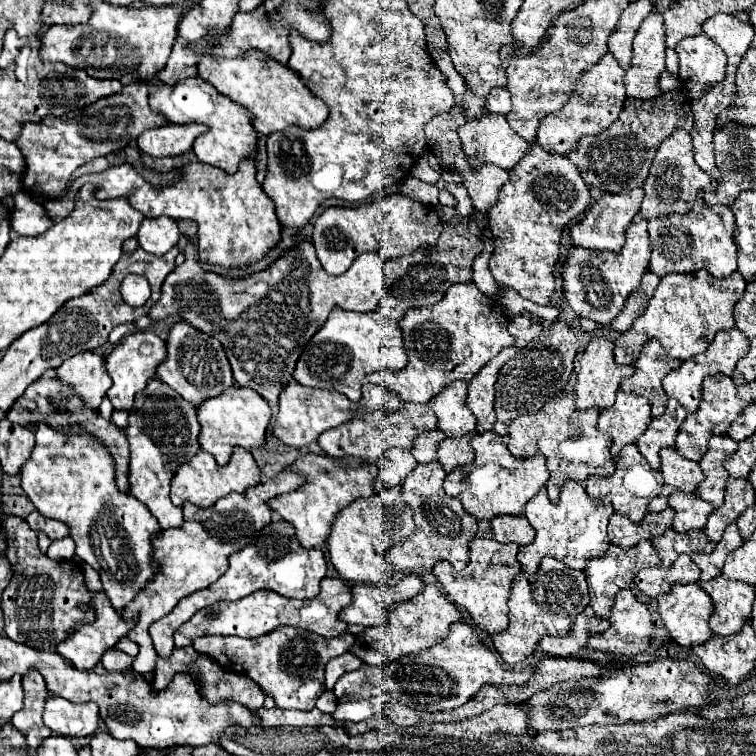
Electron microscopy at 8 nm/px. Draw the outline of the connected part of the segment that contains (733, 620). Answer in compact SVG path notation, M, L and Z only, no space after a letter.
M723 575L711 581L699 581L699 585L711 595L715 611L711 615L711 629L715 635L737 633L745 619L751 617L753 607L753 585L743 581L731 581Z

